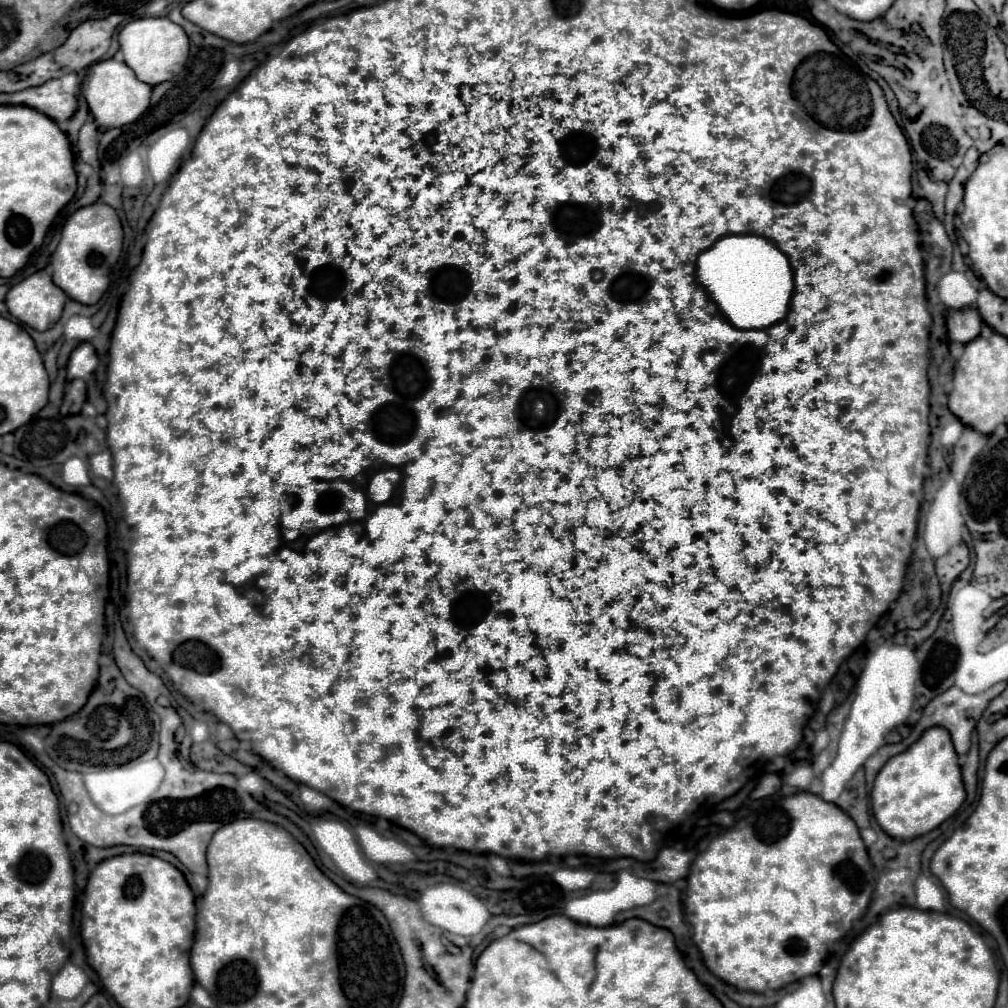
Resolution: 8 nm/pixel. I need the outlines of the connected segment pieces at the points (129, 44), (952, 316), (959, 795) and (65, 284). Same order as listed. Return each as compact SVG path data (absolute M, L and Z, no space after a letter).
M167 17L137 19L137 21L127 23L119 31L119 49L123 53L125 65L133 69L137 79L155 87L159 83L171 81L183 69L189 55L189 39L185 31L173 21L169 21Z
M975 309L947 311L947 331L949 331L949 339L955 343L969 343L977 339L981 333L981 325L983 321Z
M927 729L907 751L891 757L877 773L871 791L871 809L879 827L895 839L915 839L949 819L965 801L961 769L951 739L943 729Z
M93 203L87 207L77 209L63 225L61 241L51 255L46 269L51 275L55 285L63 289L71 299L83 305L95 305L101 295L109 287L111 269L117 263L123 247L123 229L119 215L107 203Z

